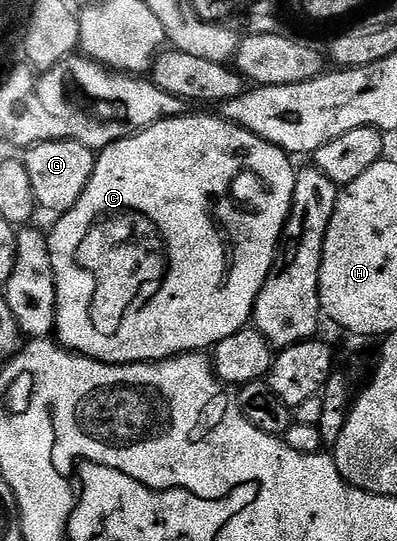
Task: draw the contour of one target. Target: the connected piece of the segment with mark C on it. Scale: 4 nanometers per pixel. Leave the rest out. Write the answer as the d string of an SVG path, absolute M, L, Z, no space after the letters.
M185 114L182 116L169 116L167 120L160 120L157 124L151 124L148 128L141 128L132 136L127 136L125 140L114 142L110 146L99 149L94 166L94 174L90 174L90 182L86 190L82 190L82 198L70 211L63 213L60 220L53 226L52 232L47 233L48 249L50 250L50 262L54 270L56 279L56 331L59 343L70 352L75 352L82 356L89 356L91 360L101 360L104 364L150 364L161 360L169 360L172 356L184 356L188 352L203 353L205 350L211 350L216 347L222 338L230 338L238 330L242 330L252 319L252 311L256 309L256 299L274 266L276 249L280 247L280 235L284 233L284 223L288 220L290 206L294 198L294 182L296 181L297 169L292 168L293 157L287 152L283 152L278 146L258 138L250 130L246 130L237 124L231 124L219 114L213 116L191 116Z

